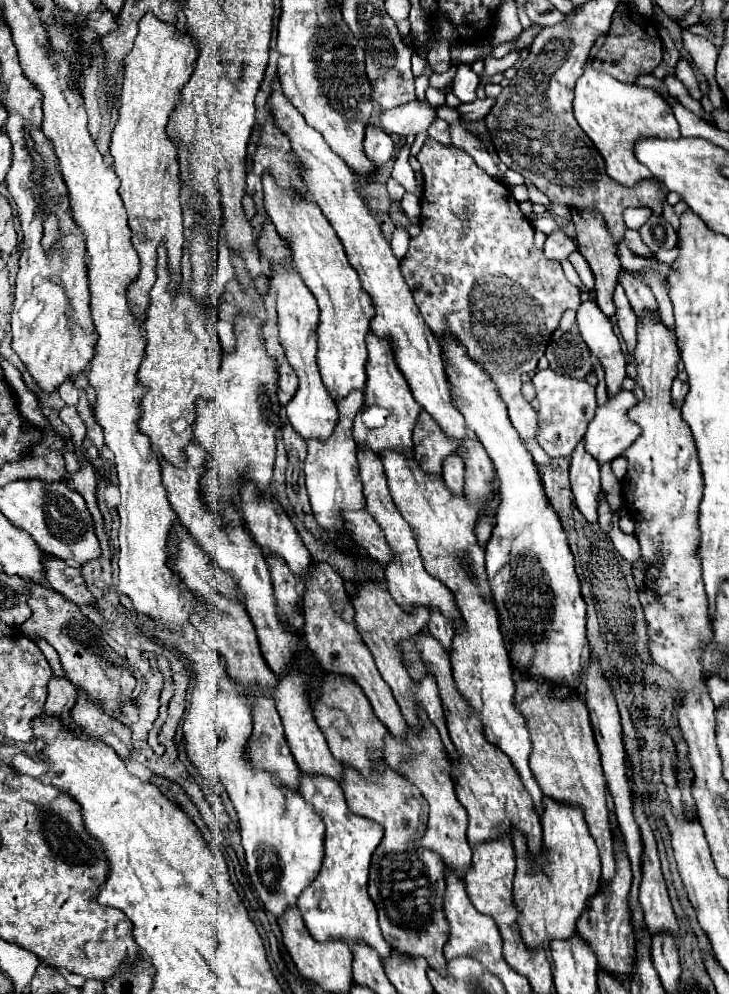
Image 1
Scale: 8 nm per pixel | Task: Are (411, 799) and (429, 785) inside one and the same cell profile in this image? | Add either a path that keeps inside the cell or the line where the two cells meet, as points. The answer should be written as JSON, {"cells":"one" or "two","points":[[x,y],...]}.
{"cells":"two","points":[[390,766],[390,769],[399,773],[406,781],[414,785],[416,789],[419,789],[424,799],[428,802],[429,819],[426,832],[422,838]]}

